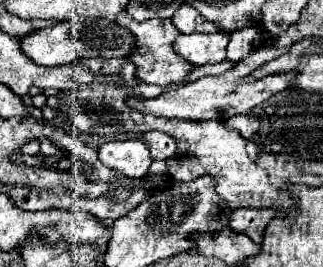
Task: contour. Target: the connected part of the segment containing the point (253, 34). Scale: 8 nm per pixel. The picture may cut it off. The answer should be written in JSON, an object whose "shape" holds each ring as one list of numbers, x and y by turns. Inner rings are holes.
{"shape":[[248,27,244,31,232,33,232,41,228,43,228,59,230,61,244,59,258,45,258,37,262,31,264,31,262,27]]}

